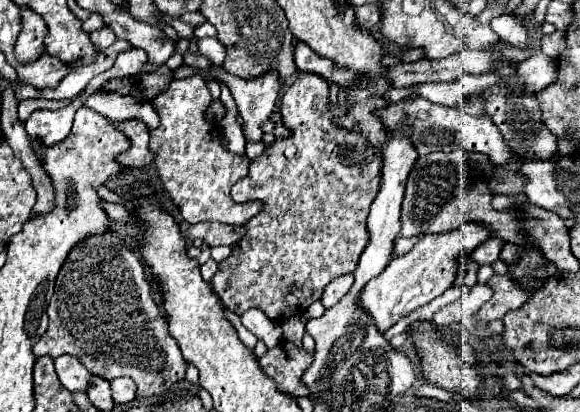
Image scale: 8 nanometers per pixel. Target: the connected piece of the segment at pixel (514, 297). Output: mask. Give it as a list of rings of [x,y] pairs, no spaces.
[[[505,274],[505,276],[493,276],[487,286],[493,288],[493,298],[475,312],[477,322],[489,322],[489,320],[501,320],[509,310],[517,310],[527,302],[531,294],[527,290],[515,286],[515,282]]]

